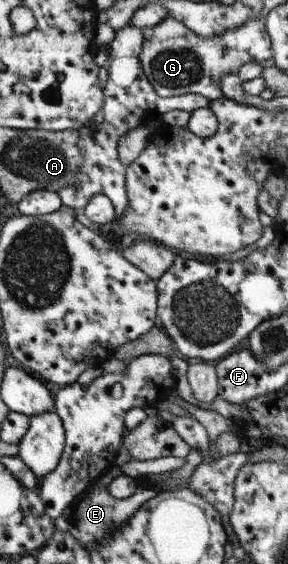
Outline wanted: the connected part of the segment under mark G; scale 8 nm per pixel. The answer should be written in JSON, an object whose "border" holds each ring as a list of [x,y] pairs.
{"border":[[[170,16],[158,25],[144,28],[143,32],[142,67],[158,95],[165,98],[194,93],[211,103],[223,97],[223,90],[219,87],[222,75],[236,74],[244,63],[266,61],[272,57],[265,20],[256,16],[248,18],[234,30],[224,30],[205,38],[194,35],[183,22]]]}

